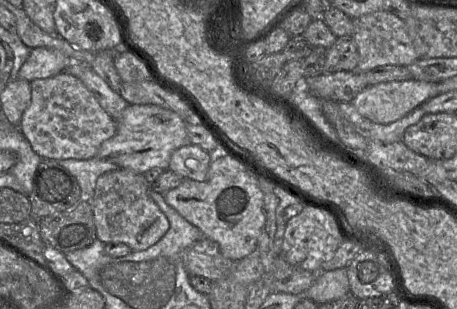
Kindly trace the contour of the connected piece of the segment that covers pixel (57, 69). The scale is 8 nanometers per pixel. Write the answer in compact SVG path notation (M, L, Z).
M45 47L33 48L18 72L18 79L34 79L55 76L70 65L70 59L58 50Z

